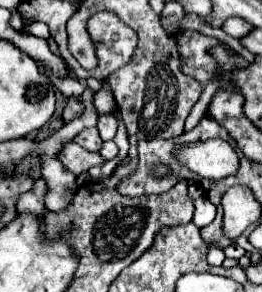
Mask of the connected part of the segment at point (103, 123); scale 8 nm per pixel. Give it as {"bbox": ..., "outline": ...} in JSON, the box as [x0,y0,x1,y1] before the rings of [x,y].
{"bbox":[97,114,117,140],"outline":[[[113,114],[101,116],[97,122],[97,128],[99,128],[99,134],[103,140],[113,140],[113,136],[117,132],[117,120],[113,118]]]}

